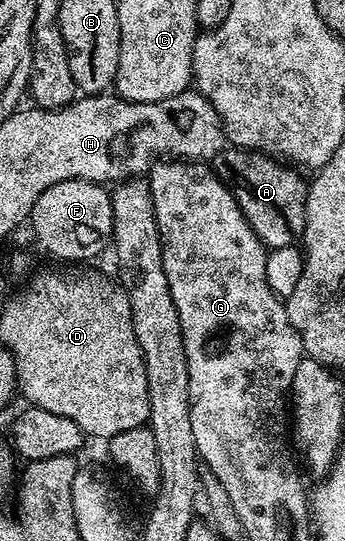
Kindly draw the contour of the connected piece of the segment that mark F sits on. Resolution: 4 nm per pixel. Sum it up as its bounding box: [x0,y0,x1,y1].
[29,180,114,264]

